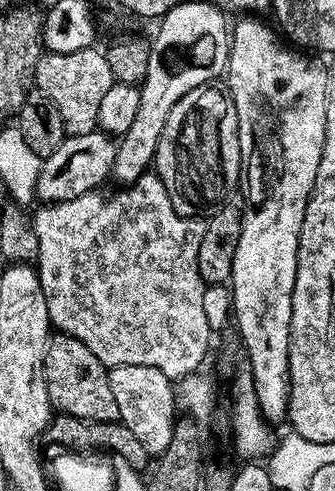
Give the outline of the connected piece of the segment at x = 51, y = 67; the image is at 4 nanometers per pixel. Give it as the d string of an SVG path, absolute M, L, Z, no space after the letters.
M98 47L85 50L73 50L73 54L53 54L47 52L37 62L37 70L33 81L34 87L48 96L61 113L63 130L67 136L85 135L96 131L97 109L109 86L117 83L113 70L109 70L109 62Z

